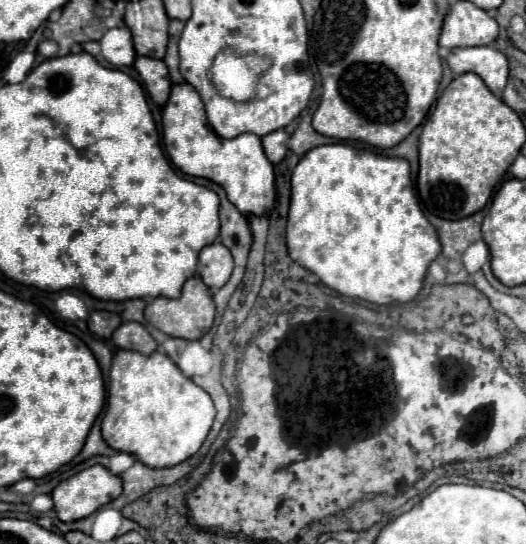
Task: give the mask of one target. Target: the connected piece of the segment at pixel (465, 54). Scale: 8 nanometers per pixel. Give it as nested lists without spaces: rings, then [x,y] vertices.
[[[482,45],[482,47],[456,47],[456,49],[452,49],[450,55],[446,57],[446,63],[448,63],[448,67],[450,67],[456,75],[468,73],[468,71],[476,73],[476,75],[488,85],[488,89],[490,89],[492,93],[496,93],[496,95],[502,93],[502,89],[504,89],[504,85],[506,85],[506,79],[508,79],[508,59],[504,57],[504,53],[500,53],[500,51],[498,51],[496,47],[492,47],[492,45]]]

